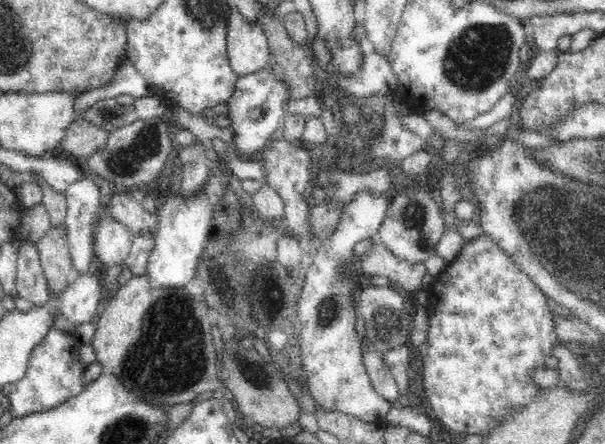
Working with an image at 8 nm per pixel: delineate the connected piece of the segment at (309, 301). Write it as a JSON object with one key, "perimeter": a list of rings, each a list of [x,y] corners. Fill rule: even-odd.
{"perimeter":[[[361,189],[354,194],[352,200],[343,208],[343,216],[339,220],[335,232],[319,247],[315,257],[308,263],[306,279],[297,302],[297,317],[301,325],[299,332],[301,367],[305,371],[308,390],[316,404],[325,410],[338,410],[351,414],[363,422],[385,420],[392,403],[375,392],[370,381],[366,366],[362,361],[362,343],[357,333],[357,313],[351,295],[351,281],[347,277],[347,268],[355,259],[358,263],[358,253],[354,251],[359,241],[377,237],[380,224],[384,220],[391,200],[384,192]]]}

